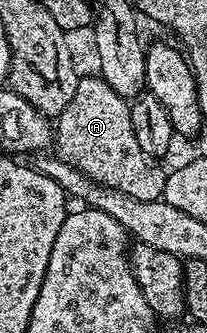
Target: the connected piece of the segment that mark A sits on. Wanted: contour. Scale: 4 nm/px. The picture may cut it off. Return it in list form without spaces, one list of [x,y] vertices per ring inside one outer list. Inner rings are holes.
[[[100,75],[82,77],[75,87],[71,103],[55,121],[55,156],[73,165],[83,176],[91,178],[95,184],[121,189],[133,199],[160,201],[164,195],[166,170],[154,158],[149,157],[139,147],[131,121],[130,102],[112,90]]]

